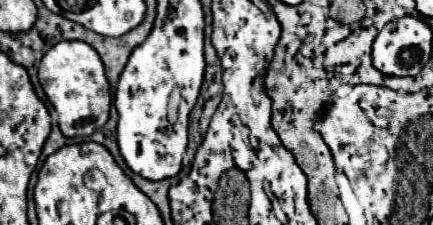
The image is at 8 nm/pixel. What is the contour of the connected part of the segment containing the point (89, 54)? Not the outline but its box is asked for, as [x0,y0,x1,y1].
[38,40,110,136]

